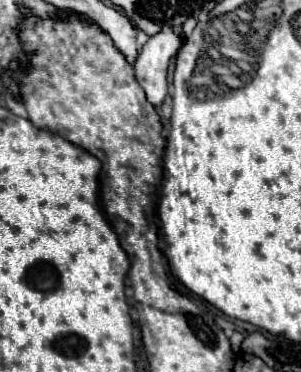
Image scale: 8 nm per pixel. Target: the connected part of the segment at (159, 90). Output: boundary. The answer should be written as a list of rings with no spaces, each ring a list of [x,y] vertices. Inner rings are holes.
[[[161,30],[153,34],[141,48],[135,60],[135,78],[139,86],[145,90],[147,100],[153,106],[161,106],[163,98],[167,96],[167,70],[169,60],[181,48],[179,38],[173,30]]]

